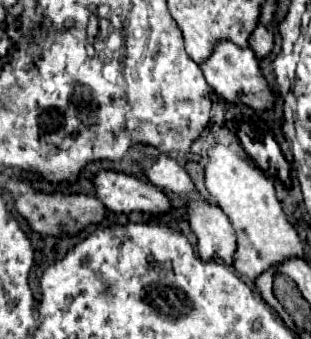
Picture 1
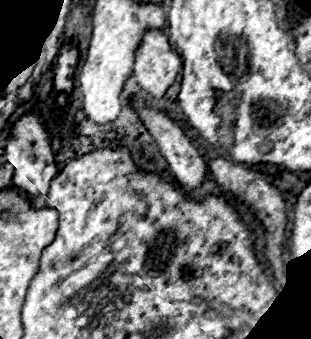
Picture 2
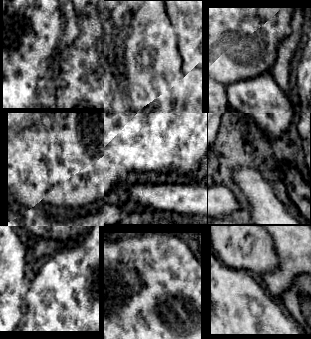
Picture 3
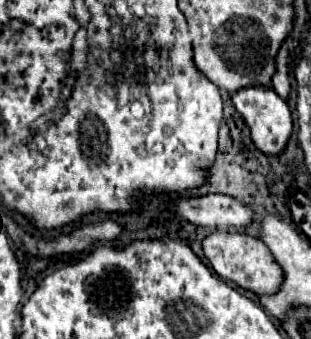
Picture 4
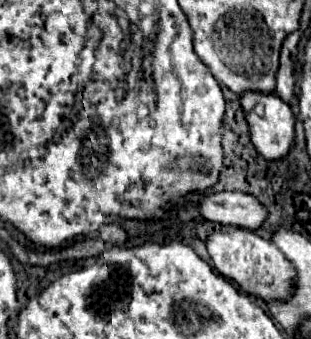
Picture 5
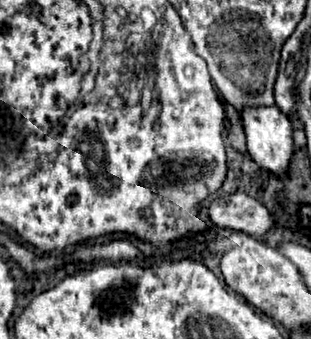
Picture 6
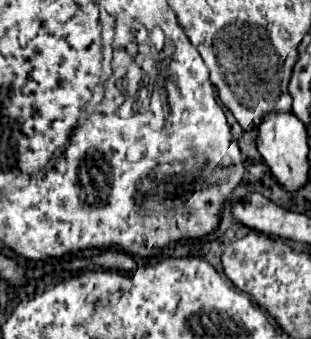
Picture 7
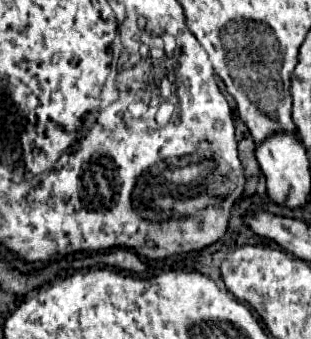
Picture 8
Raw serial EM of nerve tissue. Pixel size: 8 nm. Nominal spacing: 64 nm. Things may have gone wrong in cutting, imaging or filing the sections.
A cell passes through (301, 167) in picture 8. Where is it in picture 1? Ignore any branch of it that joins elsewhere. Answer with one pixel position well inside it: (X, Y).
(231, 70)

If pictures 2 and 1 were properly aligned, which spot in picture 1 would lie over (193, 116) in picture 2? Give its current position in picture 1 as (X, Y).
(159, 234)

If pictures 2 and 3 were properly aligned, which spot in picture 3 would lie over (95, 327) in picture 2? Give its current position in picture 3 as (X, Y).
(92, 14)

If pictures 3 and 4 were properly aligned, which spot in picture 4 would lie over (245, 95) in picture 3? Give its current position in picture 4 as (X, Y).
(238, 92)

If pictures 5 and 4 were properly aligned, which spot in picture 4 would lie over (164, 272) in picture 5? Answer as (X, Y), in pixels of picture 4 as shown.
(165, 278)

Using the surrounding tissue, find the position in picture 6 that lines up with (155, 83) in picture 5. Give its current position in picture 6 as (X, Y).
(149, 85)

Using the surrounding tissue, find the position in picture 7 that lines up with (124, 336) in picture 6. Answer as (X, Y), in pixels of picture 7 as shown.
(121, 325)

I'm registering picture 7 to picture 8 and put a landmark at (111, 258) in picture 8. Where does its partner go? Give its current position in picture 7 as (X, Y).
(107, 265)

